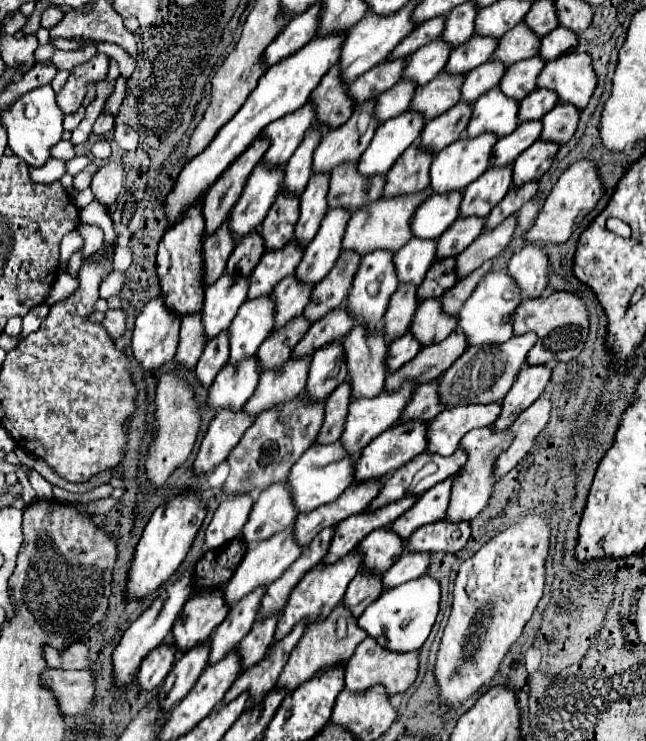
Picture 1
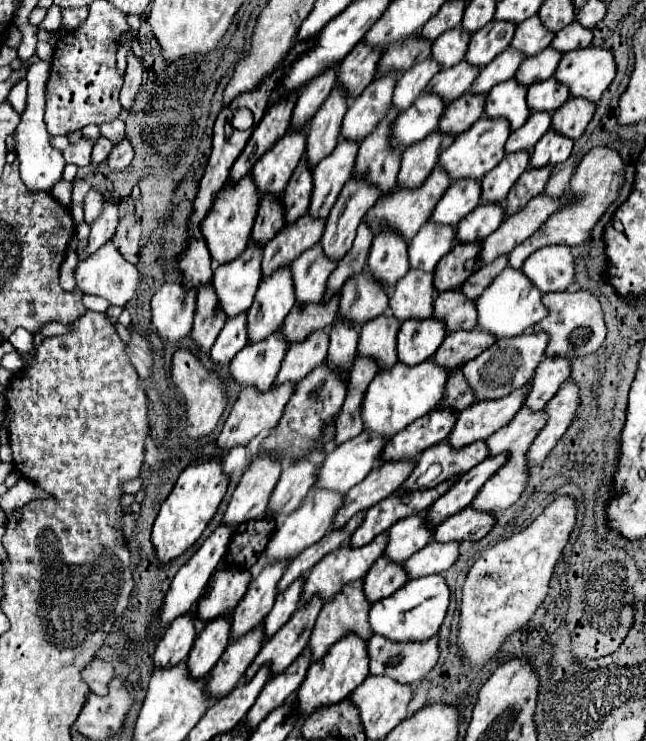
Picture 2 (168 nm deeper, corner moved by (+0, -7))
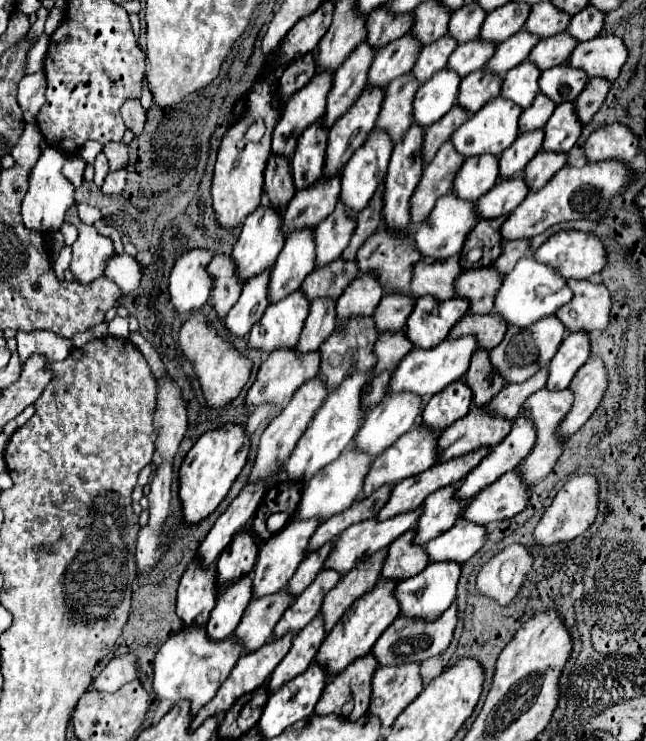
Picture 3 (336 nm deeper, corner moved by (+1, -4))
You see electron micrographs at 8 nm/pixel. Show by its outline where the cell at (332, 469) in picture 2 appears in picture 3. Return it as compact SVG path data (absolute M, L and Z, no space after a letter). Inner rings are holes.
M386 395L378 407L366 415L366 423L356 435L356 447L376 457L390 447L400 435L410 431L422 413L418 395Z

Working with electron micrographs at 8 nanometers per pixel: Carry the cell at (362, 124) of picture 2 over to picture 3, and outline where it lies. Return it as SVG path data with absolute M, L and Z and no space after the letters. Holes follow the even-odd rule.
M402 35L402 39L396 39L382 47L382 51L376 51L368 73L368 85L386 87L396 77L408 73L410 67L414 67L414 59L418 59L418 51L422 51L422 47L418 47L410 35Z

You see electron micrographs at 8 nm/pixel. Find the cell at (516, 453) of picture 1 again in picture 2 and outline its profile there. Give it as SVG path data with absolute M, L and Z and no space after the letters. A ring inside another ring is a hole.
M565 382L559 388L559 392L547 402L543 410L547 414L547 422L543 430L535 436L531 448L527 450L527 462L531 462L531 466L541 464L547 458L547 454L553 450L557 440L565 434L567 426L573 420L573 412L577 410L577 404L579 404L579 390L573 382Z

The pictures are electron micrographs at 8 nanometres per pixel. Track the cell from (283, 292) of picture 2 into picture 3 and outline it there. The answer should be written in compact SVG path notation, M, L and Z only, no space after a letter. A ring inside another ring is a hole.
M294 231L286 237L284 249L280 251L270 277L270 301L284 299L290 291L296 291L308 273L314 269L314 235L312 231Z

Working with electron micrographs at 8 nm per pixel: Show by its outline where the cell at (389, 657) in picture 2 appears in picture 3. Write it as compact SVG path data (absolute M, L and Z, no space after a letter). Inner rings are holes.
M456 601L434 623L414 623L412 619L398 617L382 633L382 637L376 641L372 653L374 653L374 657L378 659L380 665L404 665L404 663L412 663L412 661L426 661L426 659L430 659L434 655L440 655L448 649L448 645L454 637L456 623L458 623L458 605L456 605Z

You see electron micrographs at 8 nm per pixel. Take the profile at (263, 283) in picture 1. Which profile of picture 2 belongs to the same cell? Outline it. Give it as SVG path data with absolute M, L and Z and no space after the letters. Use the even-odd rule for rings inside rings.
M305 214L299 218L299 222L295 222L295 226L285 226L283 230L279 230L279 234L263 246L263 278L283 266L289 266L295 258L299 258L299 254L315 246L315 242L319 242L323 234L323 228L325 220L319 222Z

